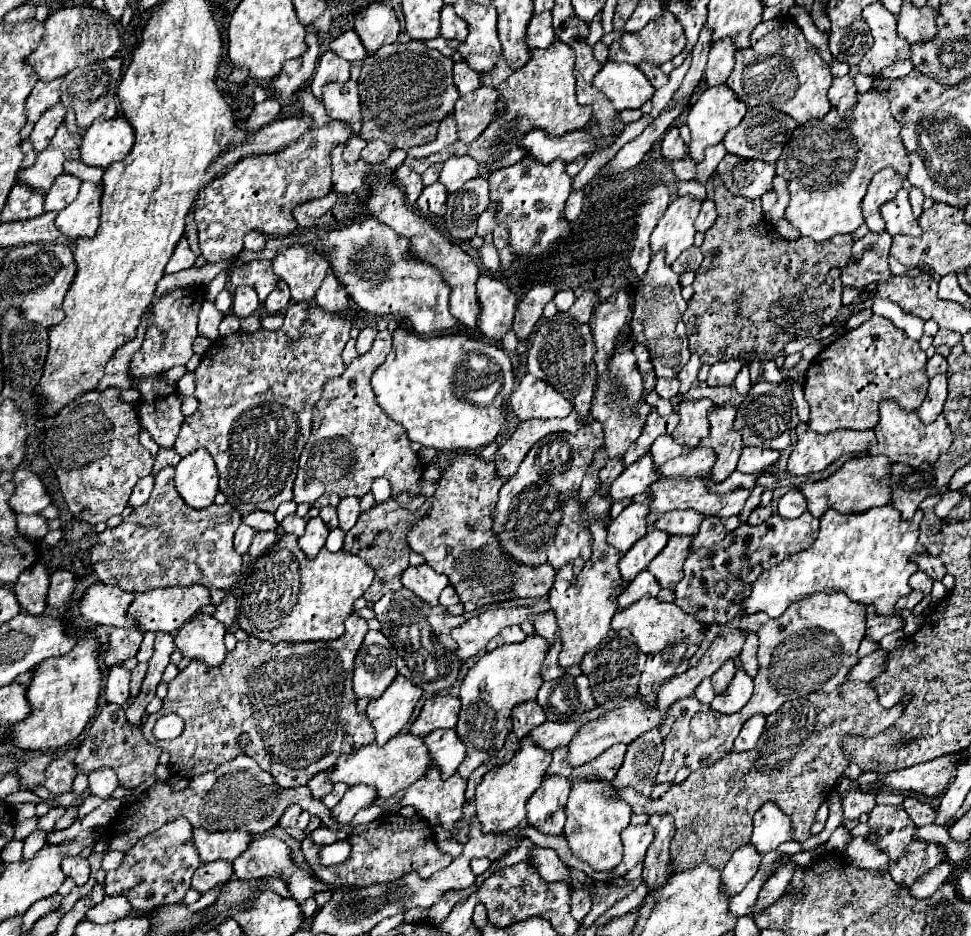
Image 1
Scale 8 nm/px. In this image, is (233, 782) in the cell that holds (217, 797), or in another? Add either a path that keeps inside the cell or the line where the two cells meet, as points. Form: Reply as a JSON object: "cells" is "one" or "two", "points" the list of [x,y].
{"cells":"one","points":[[227,795]]}

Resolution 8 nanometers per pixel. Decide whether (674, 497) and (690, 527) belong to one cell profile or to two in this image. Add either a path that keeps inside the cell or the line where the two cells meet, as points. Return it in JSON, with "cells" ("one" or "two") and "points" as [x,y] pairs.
{"cells":"two","points":[[653,528],[655,522],[662,515],[673,510],[691,509],[705,514],[706,517]]}

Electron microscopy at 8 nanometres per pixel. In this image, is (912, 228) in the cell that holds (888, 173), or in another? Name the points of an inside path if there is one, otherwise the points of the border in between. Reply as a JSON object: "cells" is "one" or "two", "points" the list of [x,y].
{"cells":"two","points":[[885,231],[886,224],[882,219],[880,207],[885,202],[893,200],[897,192],[902,189]]}

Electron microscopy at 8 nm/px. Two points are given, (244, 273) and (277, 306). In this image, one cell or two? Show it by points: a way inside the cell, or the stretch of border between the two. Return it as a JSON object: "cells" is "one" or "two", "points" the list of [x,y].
{"cells":"two","points":[[263,305],[264,301],[267,299],[267,296],[269,296],[269,294],[277,287],[278,279]]}

